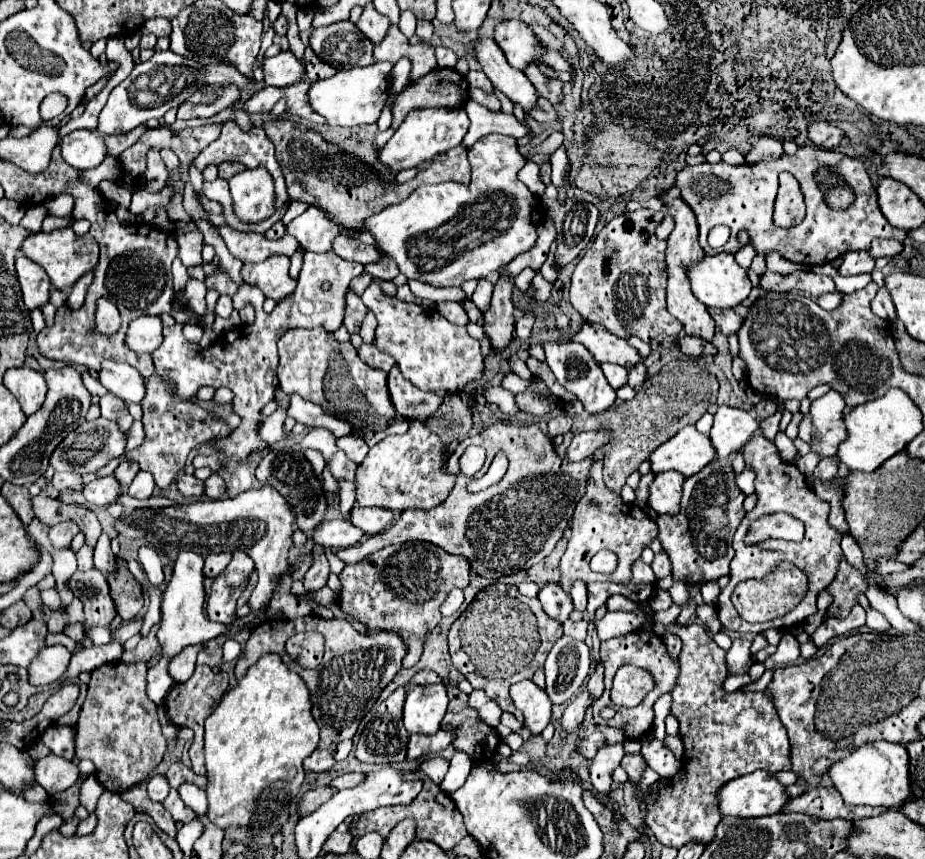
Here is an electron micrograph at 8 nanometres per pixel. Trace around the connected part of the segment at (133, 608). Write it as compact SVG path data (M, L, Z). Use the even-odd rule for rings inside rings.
M119 559L119 575L117 577L107 577L109 579L109 587L111 587L111 595L115 599L117 605L117 613L121 615L121 619L131 621L135 619L135 615L139 615L141 607L143 607L143 595L141 595L141 587L135 581L135 577L131 575L127 561Z

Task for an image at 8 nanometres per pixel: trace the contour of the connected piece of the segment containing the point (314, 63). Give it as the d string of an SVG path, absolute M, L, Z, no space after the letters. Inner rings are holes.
M311 47L305 49L305 63L307 63L307 81L321 81L321 79L327 79L331 75L335 75L339 69L321 61Z

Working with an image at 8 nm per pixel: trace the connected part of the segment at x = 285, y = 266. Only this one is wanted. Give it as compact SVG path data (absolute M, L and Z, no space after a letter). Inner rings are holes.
M273 255L261 263L245 263L241 273L245 283L259 287L275 303L283 301L297 287L297 279L289 275L289 257L285 255Z

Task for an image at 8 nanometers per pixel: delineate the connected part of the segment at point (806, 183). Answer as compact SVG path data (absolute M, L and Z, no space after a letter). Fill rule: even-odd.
M815 145L799 147L795 155L781 155L779 161L771 163L755 163L755 165L739 165L731 167L727 163L701 163L701 165L685 165L675 179L675 187L681 191L681 199L691 207L691 211L697 217L699 225L699 243L707 255L717 255L719 251L735 253L741 245L737 241L739 231L747 231L753 239L753 247L759 255L765 255L767 251L779 251L785 259L793 263L805 263L805 265L819 265L829 263L839 255L845 255L847 251L867 251L871 247L871 241L875 237L885 239L899 239L903 241L907 237L907 231L899 231L897 227L891 227L887 219L883 219L883 213L879 211L873 183L865 171L865 165L859 159L847 157L839 151L831 149L819 149ZM819 165L851 165L851 187L857 195L855 203L847 211L833 211L825 205L821 191L813 179L813 173ZM789 171L797 177L799 185L803 185L807 215L805 221L801 221L795 227L777 227L773 221L773 205L777 197L779 187L779 173ZM715 225L727 225L731 229L731 239L719 247L713 249L707 243L707 235Z

